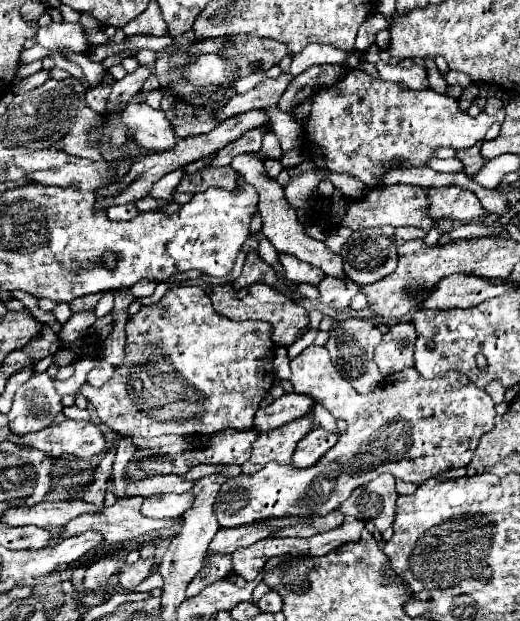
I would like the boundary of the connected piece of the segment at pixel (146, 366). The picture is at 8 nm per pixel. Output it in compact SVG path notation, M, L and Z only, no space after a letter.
M175 287L167 291L159 303L141 307L139 313L127 321L125 363L115 367L113 377L101 389L83 387L83 395L93 403L101 421L121 435L127 433L149 439L167 433L211 435L229 427L247 431L253 427L253 415L261 399L275 381L271 329L271 323L265 321L231 321L219 315L201 287Z

